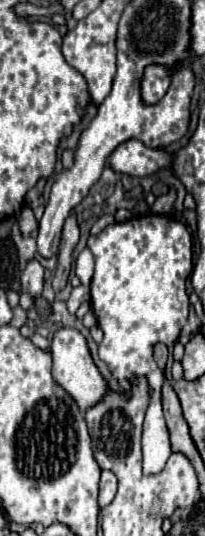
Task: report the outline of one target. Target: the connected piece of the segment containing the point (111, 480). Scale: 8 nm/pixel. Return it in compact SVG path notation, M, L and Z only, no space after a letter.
M102 471L100 481L100 507L106 507L114 501L116 495L116 475L112 471Z

